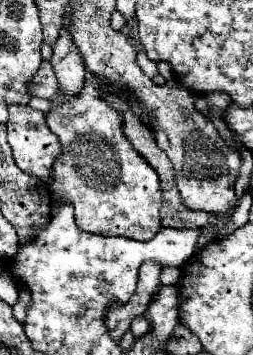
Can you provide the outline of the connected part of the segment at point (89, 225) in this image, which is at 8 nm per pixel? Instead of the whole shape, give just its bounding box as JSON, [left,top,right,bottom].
[28,61,162,241]

